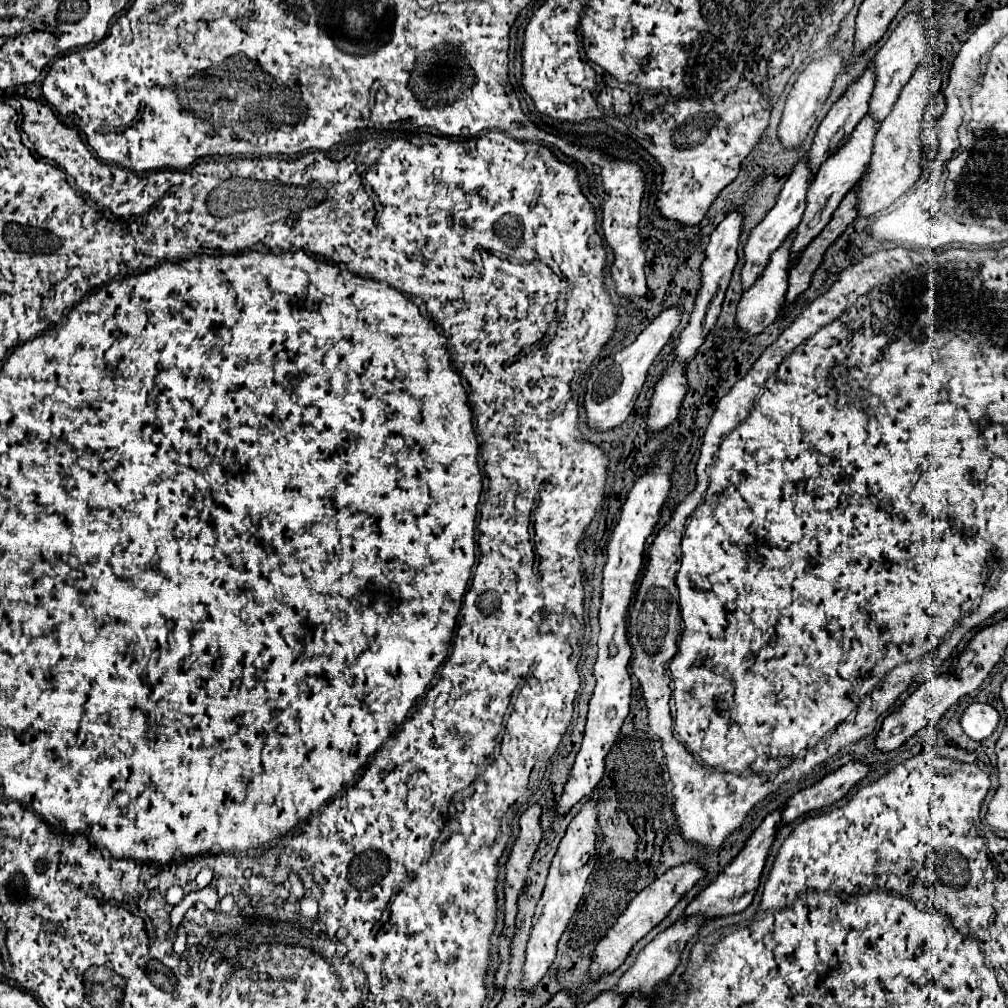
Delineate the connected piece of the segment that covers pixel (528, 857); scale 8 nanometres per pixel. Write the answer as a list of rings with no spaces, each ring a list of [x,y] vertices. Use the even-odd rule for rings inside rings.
[[[533,804],[521,814],[521,832],[519,838],[511,850],[509,862],[507,862],[507,882],[505,882],[505,910],[517,910],[519,894],[525,888],[525,878],[529,874],[533,856],[543,840],[543,828],[541,828],[541,806]]]

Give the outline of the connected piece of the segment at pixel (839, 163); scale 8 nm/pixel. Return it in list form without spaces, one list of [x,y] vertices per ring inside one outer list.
[[[865,114],[865,118],[857,124],[855,132],[849,136],[847,144],[843,144],[843,148],[839,148],[839,152],[835,152],[835,156],[829,156],[811,188],[809,188],[809,194],[807,194],[807,210],[805,210],[805,216],[801,220],[801,224],[797,226],[797,238],[791,246],[791,264],[795,262],[795,256],[799,256],[799,252],[829,224],[833,212],[837,210],[839,202],[843,200],[843,196],[857,184],[857,180],[863,176],[865,172],[865,166],[867,166],[867,160],[871,158],[871,152],[873,152],[873,140],[875,140],[875,132],[879,130],[879,124],[875,124],[875,120],[871,120],[871,114]]]

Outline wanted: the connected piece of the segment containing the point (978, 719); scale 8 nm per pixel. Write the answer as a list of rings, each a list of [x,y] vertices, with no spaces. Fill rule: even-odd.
[[[971,704],[961,716],[963,732],[973,740],[989,738],[999,724],[999,712],[991,704]]]

